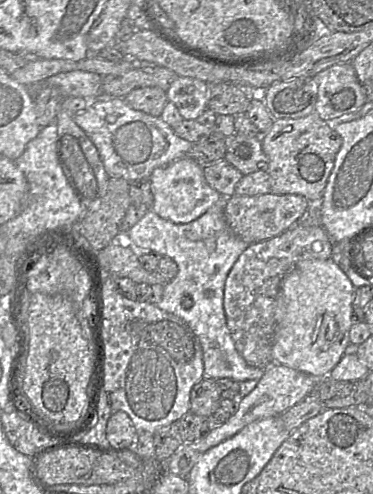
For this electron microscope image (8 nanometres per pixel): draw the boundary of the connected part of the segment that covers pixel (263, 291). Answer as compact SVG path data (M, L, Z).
M296 223L293 227L276 237L250 244L239 256L226 278L223 305L227 326L235 347L248 365L266 369L272 363L275 363L272 357L272 342L276 329L276 298L284 276L300 261L331 259L333 243L333 240L322 225L303 226L300 223Z

